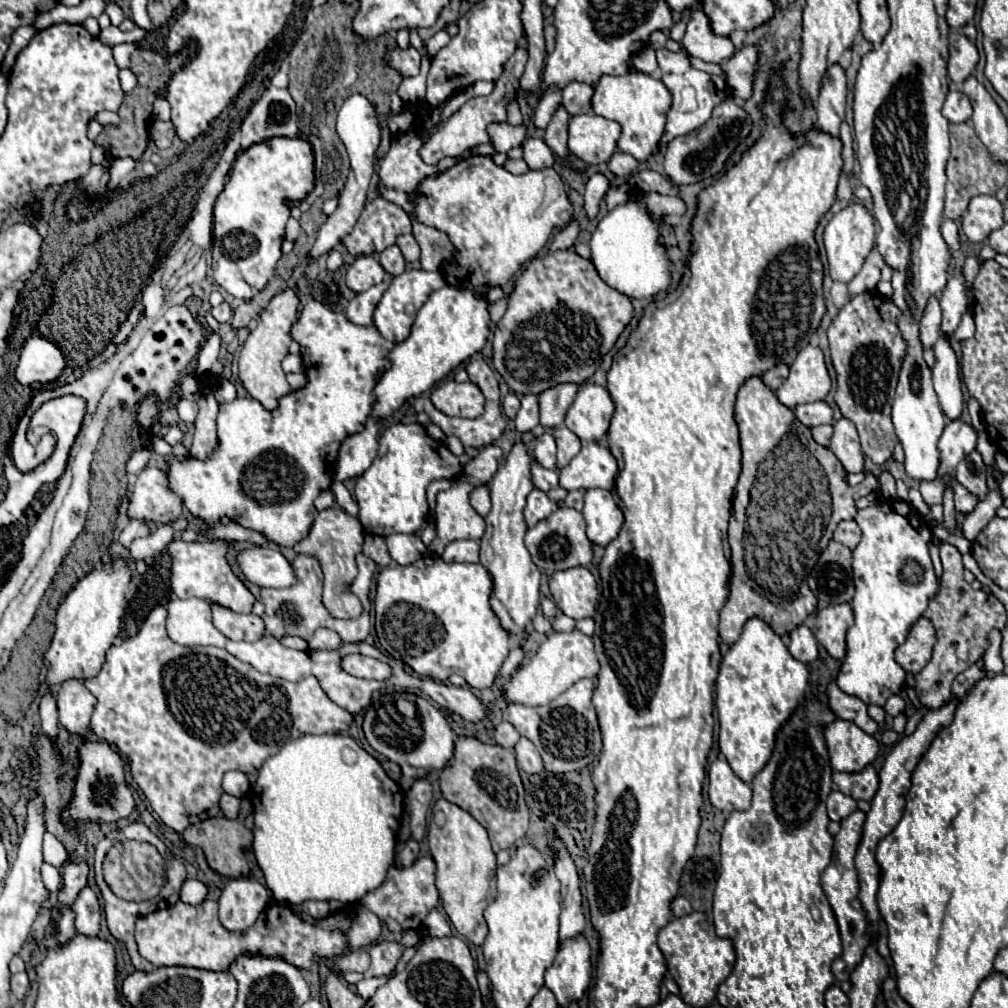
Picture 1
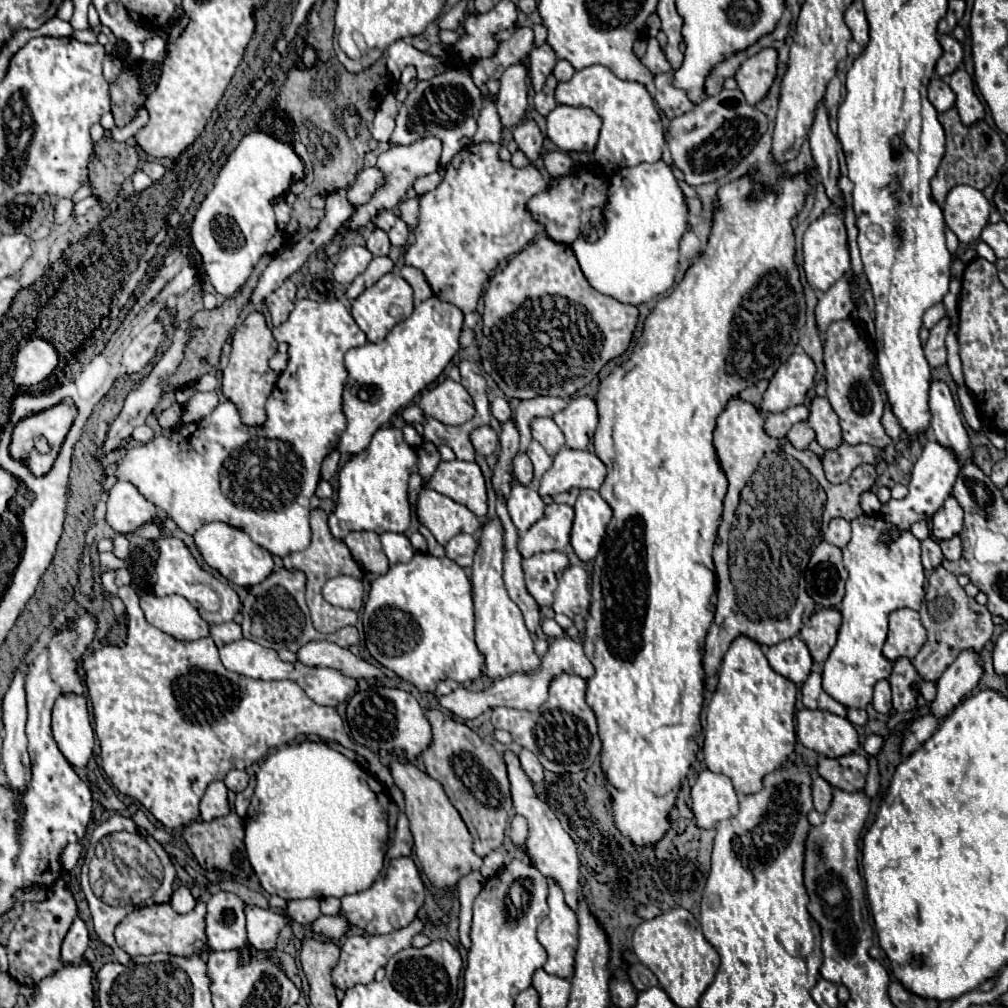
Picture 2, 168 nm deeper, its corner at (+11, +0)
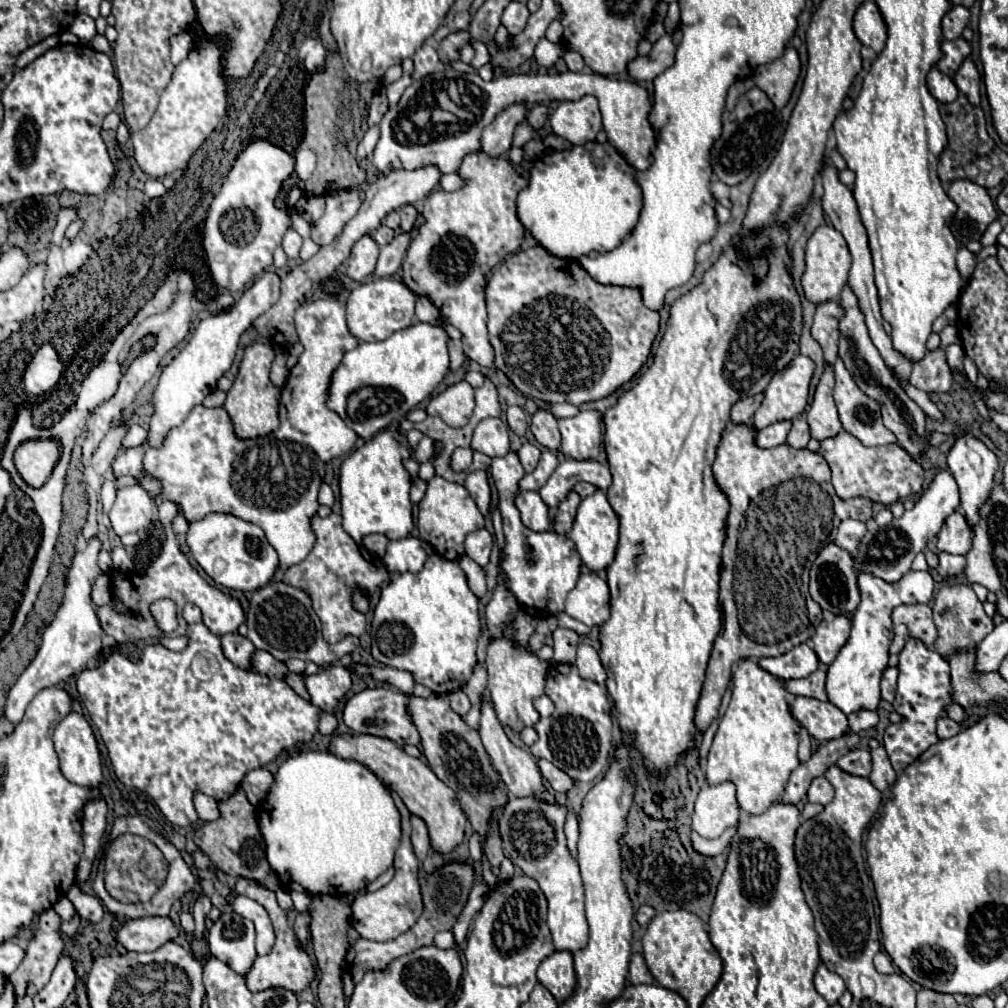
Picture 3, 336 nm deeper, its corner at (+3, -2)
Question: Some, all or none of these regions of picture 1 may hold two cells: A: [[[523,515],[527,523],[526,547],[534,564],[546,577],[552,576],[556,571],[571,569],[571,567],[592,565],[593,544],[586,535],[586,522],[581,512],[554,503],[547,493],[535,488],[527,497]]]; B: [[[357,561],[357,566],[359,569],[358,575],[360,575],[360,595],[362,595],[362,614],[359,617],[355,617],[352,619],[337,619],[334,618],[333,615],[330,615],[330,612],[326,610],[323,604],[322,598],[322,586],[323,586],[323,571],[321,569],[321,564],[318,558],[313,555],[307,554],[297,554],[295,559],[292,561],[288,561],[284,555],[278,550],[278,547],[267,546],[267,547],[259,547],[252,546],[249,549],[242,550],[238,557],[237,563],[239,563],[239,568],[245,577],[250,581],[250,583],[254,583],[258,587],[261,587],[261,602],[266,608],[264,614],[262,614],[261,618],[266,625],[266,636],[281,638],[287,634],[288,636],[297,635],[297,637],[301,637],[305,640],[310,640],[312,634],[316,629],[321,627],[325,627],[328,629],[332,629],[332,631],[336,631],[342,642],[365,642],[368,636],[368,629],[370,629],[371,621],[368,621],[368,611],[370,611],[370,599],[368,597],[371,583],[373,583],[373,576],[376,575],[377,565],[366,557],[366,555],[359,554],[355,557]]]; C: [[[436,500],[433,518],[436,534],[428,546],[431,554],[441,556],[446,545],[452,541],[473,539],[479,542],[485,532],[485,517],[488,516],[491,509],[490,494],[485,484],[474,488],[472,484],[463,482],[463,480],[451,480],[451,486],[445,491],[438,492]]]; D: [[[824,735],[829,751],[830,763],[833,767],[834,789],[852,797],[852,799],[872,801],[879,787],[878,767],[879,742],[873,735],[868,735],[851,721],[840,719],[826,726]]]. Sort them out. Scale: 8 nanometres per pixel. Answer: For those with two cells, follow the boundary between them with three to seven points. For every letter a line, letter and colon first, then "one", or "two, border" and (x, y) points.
A: two, border (560, 505), (547, 517), (527, 528)
B: two, border (291, 563), (296, 578), (292, 585), (284, 588), (262, 588)
C: two, border (474, 488), (469, 495), (469, 504), (484, 518)
D: two, border (875, 765), (869, 764), (857, 772), (834, 771)

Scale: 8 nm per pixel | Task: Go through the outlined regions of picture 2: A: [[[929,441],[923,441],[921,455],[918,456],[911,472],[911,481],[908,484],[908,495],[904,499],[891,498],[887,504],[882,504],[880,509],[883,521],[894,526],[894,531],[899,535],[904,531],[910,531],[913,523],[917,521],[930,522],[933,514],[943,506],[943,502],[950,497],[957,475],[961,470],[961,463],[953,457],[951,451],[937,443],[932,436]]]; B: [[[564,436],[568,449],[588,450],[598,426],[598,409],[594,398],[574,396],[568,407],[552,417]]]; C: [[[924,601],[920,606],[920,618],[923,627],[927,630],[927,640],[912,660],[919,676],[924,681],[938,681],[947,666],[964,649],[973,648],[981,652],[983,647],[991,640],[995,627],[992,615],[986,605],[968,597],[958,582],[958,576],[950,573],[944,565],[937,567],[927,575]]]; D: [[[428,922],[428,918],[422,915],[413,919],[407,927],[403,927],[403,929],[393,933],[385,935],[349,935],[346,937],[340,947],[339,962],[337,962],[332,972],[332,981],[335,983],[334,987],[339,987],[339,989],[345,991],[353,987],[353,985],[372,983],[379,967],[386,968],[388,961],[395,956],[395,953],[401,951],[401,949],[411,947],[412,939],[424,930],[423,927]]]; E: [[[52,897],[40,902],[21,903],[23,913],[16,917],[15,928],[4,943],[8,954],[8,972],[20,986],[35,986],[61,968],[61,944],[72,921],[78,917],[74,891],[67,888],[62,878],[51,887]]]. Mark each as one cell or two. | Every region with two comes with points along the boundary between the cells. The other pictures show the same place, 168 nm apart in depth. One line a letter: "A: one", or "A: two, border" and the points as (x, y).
A: one
B: one
C: one
D: one
E: one

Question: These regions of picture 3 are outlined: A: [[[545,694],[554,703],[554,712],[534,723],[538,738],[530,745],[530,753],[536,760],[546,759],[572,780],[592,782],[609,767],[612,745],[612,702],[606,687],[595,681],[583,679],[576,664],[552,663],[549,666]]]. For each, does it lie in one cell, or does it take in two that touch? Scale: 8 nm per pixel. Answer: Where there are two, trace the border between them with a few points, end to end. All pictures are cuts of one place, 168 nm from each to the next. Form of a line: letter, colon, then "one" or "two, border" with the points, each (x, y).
A: one

